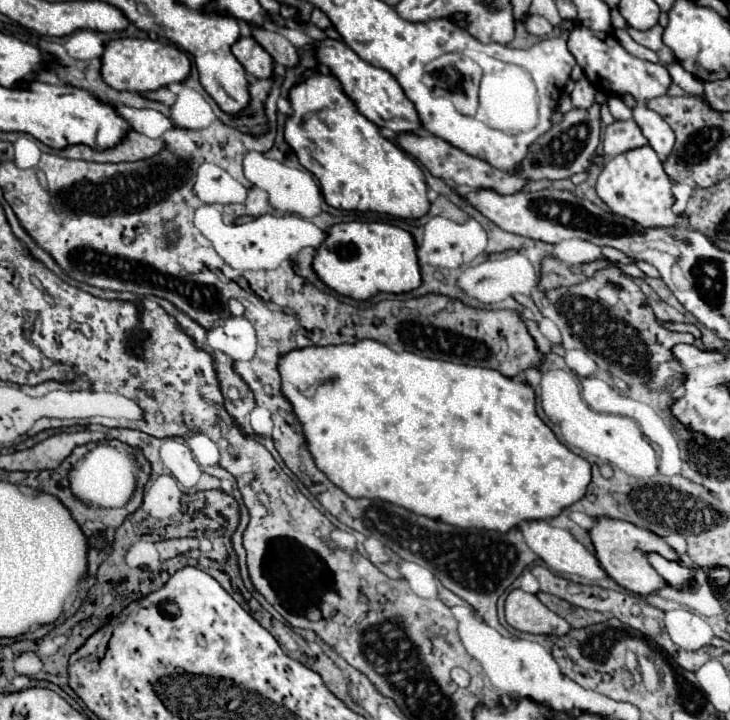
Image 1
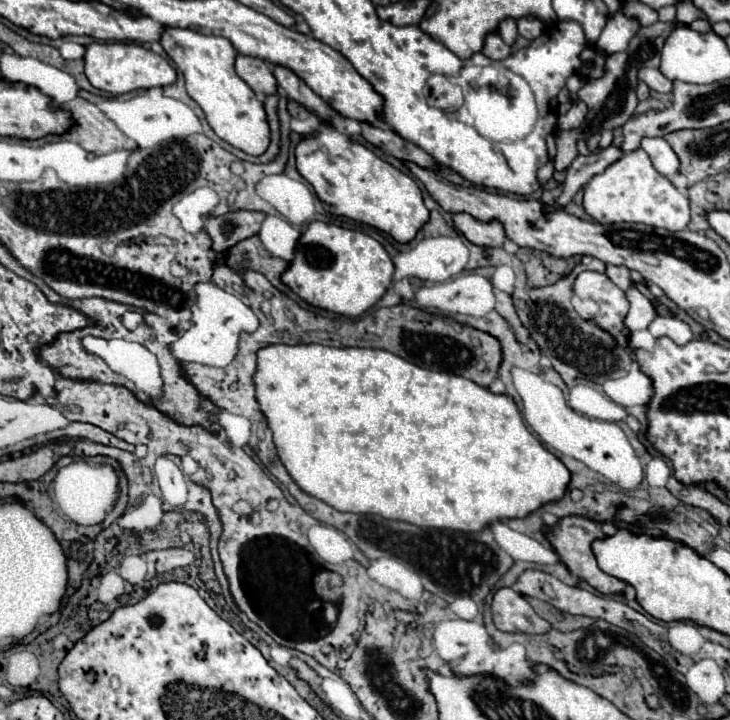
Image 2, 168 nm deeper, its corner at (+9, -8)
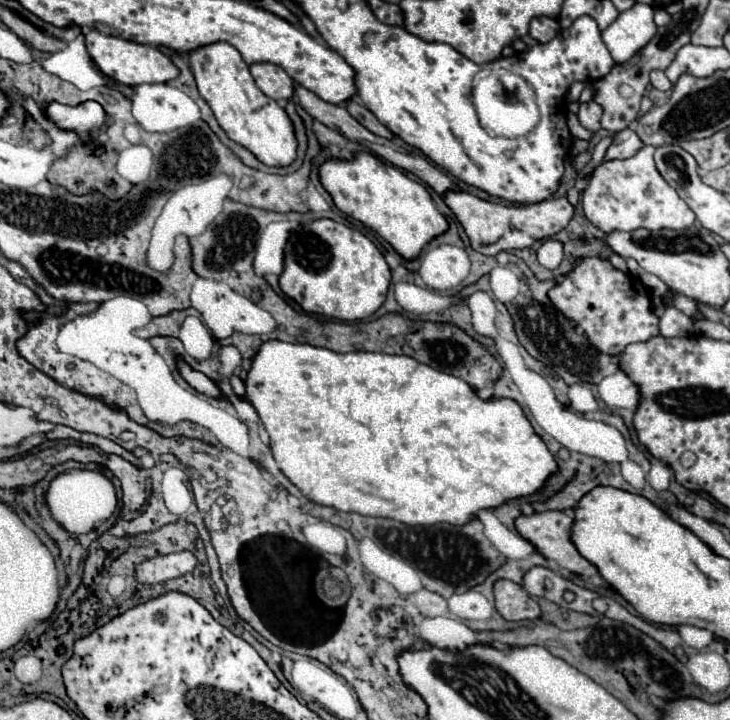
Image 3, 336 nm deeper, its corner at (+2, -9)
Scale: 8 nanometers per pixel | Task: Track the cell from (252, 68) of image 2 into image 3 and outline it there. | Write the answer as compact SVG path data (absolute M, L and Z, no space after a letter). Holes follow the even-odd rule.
M253 63L249 71L257 83L257 87L275 101L287 101L293 97L293 79L273 63Z

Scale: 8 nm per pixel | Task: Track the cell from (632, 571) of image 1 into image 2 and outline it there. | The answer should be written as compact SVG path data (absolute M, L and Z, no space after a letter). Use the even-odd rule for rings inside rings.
M564 516L564 518L560 518L558 524L546 528L546 530L544 530L544 536L546 536L548 542L552 544L554 552L556 552L558 558L560 558L560 562L570 570L570 574L586 580L586 582L588 582L592 588L596 588L598 592L602 592L602 594L618 594L618 592L622 592L622 590L626 588L626 584L620 582L618 578L612 578L612 576L608 576L608 574L604 574L604 572L598 568L598 562L596 562L596 558L594 558L594 554L592 554L592 548L590 548L590 546L592 546L592 542L594 542L594 538L604 538L604 536L606 536L606 534L602 532L602 528L600 528L598 522L588 520L588 518L582 518L582 516Z

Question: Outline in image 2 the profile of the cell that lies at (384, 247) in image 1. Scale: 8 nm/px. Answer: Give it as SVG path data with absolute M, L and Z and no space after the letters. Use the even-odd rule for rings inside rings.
M310 222L310 226L302 230L294 258L280 280L310 306L342 314L346 318L358 318L384 296L392 284L392 276L394 264L388 252L368 234L334 224Z

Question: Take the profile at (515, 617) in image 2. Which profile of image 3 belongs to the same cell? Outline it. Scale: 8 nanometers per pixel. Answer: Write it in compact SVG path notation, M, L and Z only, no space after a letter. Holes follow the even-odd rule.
M497 581L495 583L495 607L499 615L507 621L523 621L523 619L539 619L541 611L537 601L523 591L521 585L513 581Z

